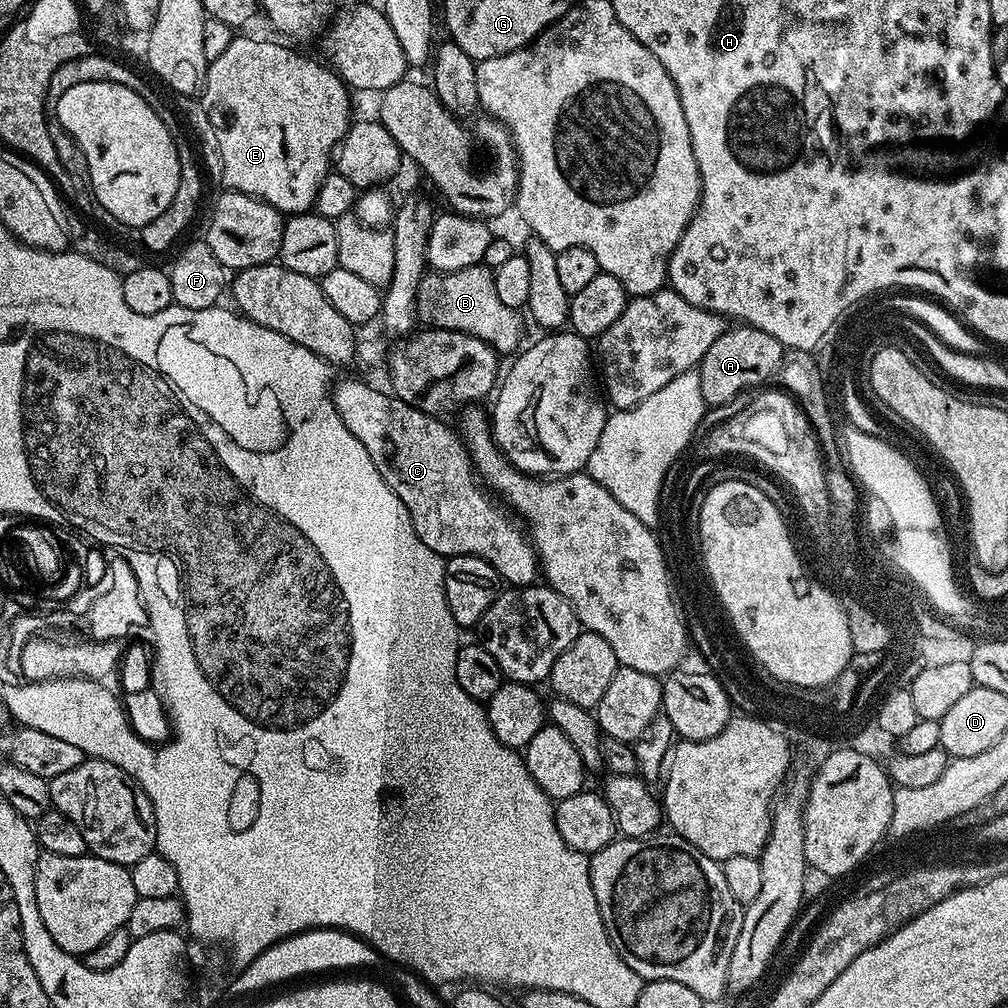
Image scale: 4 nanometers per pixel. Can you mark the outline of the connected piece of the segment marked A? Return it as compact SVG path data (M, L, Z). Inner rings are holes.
M732 326L725 330L720 337L706 350L706 354L701 358L698 365L700 381L702 382L702 398L705 405L715 406L720 404L730 404L736 396L747 393L747 388L751 390L759 389L768 379L775 377L780 371L780 366L784 362L786 349L778 342L778 338L770 338L766 330L761 328L749 328L747 326Z

